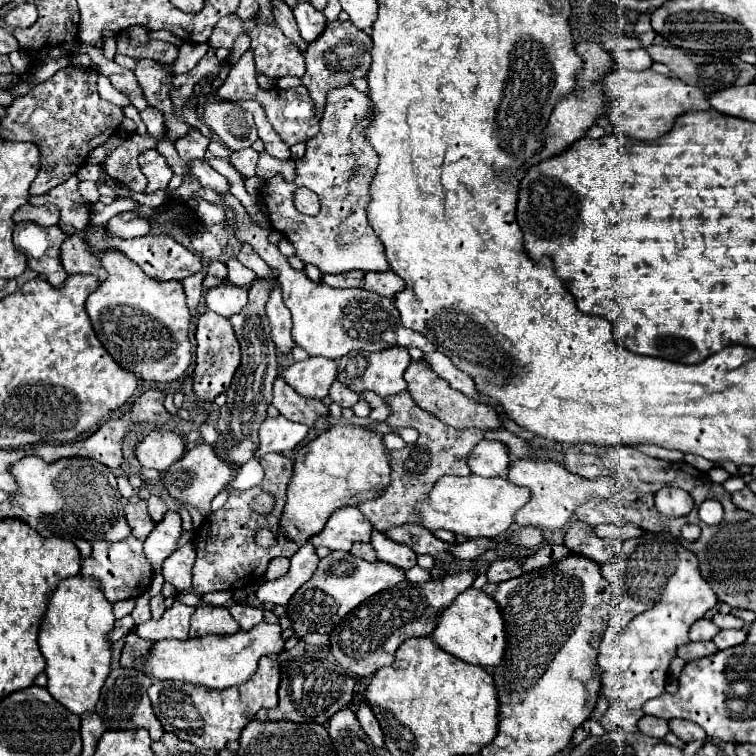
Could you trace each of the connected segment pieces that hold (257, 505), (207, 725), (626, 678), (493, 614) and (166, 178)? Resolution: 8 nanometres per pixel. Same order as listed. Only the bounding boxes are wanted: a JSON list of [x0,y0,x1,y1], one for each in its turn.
[[252,493,274,515],[148,657,280,749],[598,531,718,733],[432,587,506,667],[140,149,174,193]]

